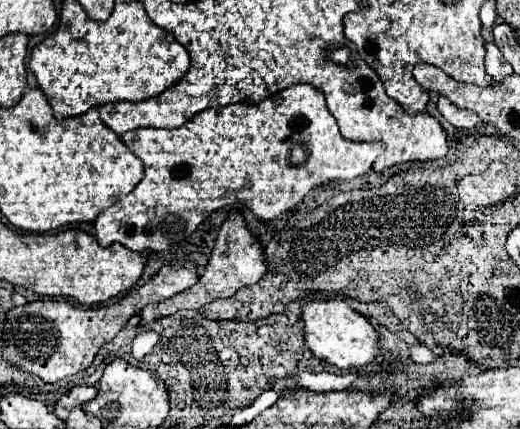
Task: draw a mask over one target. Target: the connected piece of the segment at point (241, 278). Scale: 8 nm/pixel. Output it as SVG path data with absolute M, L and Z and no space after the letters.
M230 214L220 232L218 232L218 238L216 238L216 244L214 244L214 250L210 254L210 260L202 272L202 276L198 278L198 282L164 300L164 302L158 302L158 304L152 304L152 306L146 306L142 312L140 312L140 326L146 326L158 318L164 318L164 316L170 316L178 310L184 310L184 308L190 308L190 310L198 310L202 306L206 306L208 302L216 300L216 298L230 298L238 288L242 286L250 286L254 282L258 282L262 276L266 274L266 260L264 260L264 250L260 246L260 242L248 232L246 228L246 222L240 214Z

